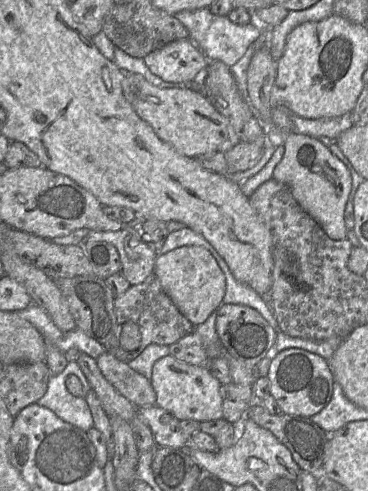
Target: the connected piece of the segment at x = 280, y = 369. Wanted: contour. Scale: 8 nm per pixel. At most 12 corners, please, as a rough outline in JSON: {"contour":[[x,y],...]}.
{"contour":[[291,348],[271,360],[283,414],[312,417],[331,400],[329,360]]}

